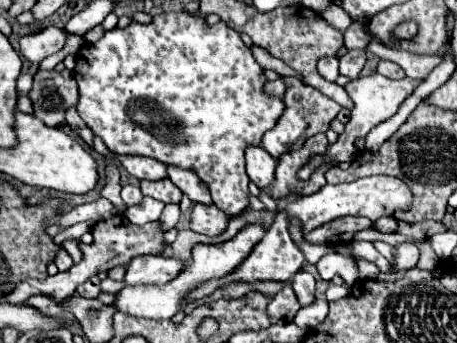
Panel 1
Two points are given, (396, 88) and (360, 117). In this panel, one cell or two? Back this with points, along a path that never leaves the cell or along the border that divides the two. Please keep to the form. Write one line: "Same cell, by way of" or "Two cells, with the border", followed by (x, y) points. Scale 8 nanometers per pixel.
Same cell, by way of (377, 96)

